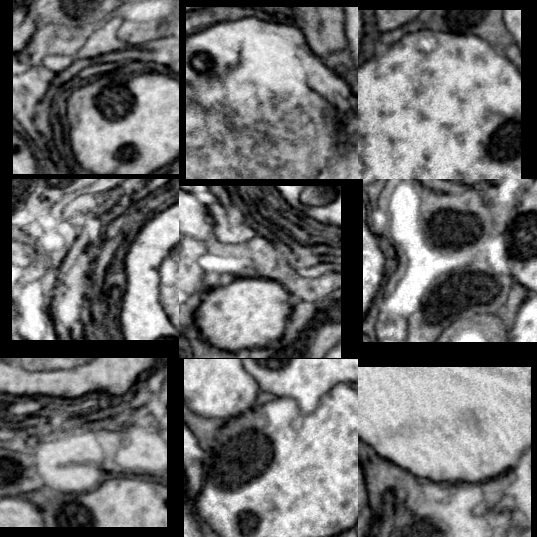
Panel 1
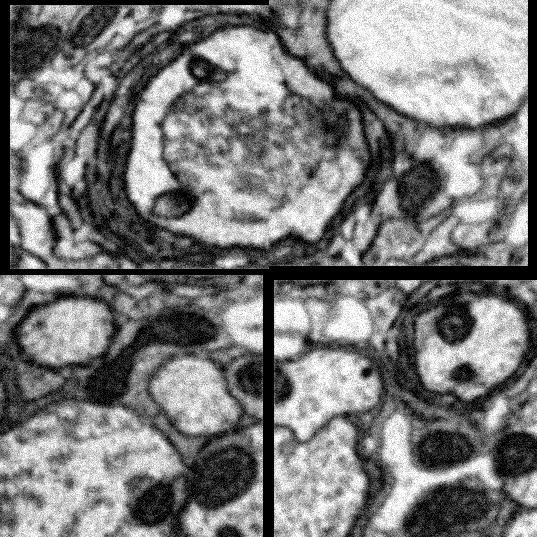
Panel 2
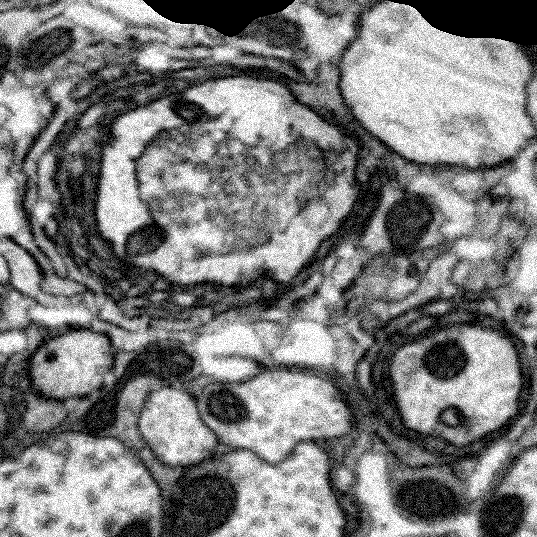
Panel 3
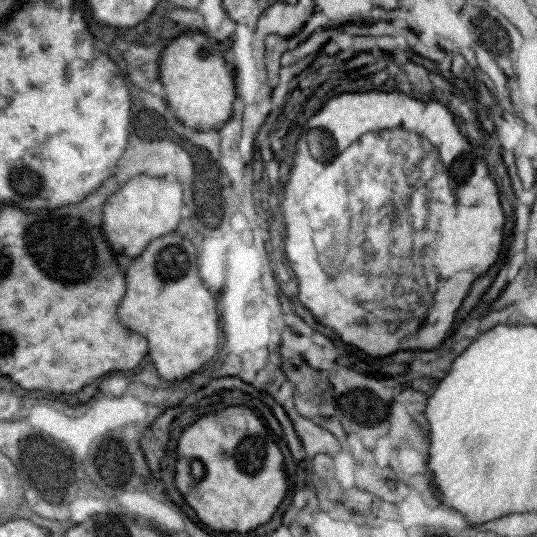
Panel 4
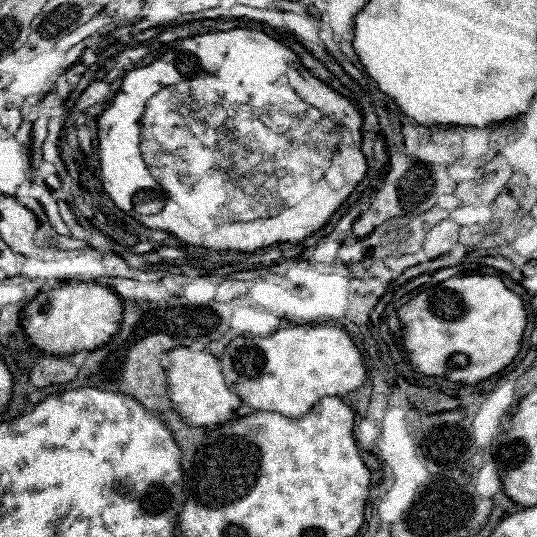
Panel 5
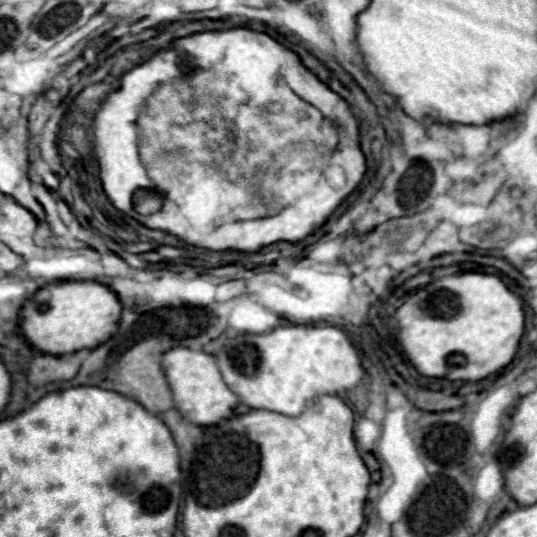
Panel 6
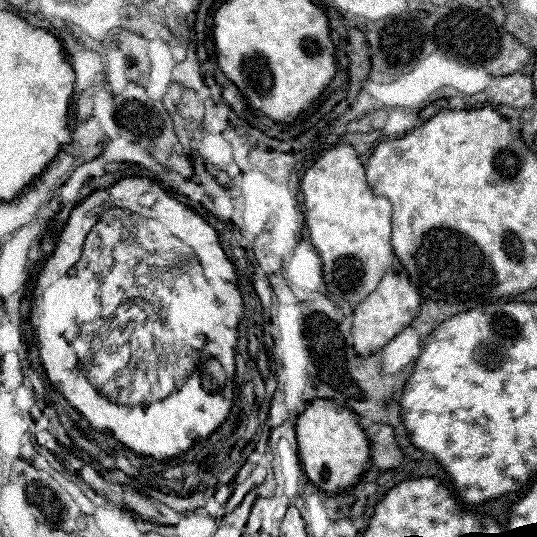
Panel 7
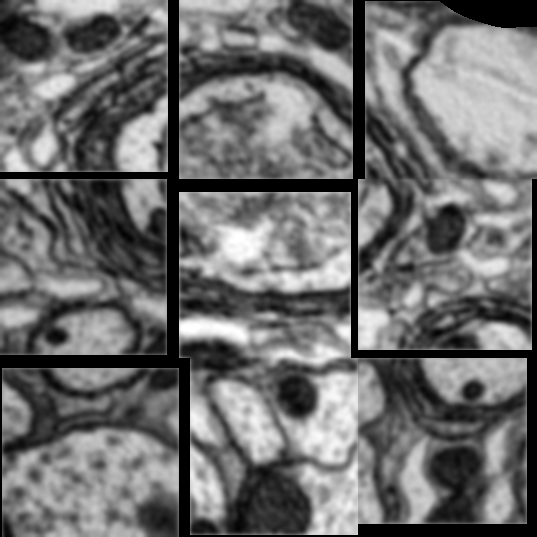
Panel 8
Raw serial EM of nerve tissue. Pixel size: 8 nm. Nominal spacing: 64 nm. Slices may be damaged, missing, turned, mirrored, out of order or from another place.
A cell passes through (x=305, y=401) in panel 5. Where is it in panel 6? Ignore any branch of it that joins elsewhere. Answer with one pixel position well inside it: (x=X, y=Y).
(x=281, y=372)

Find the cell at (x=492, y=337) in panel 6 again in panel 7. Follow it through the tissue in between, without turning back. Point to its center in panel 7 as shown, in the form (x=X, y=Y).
(x=271, y=41)

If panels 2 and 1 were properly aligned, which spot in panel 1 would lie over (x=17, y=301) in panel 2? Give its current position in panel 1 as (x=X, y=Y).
(x=193, y=282)

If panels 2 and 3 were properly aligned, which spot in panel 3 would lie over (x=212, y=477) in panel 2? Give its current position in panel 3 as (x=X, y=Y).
(x=191, y=510)

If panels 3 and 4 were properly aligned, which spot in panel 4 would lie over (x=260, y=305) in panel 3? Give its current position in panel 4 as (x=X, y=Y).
(x=275, y=284)

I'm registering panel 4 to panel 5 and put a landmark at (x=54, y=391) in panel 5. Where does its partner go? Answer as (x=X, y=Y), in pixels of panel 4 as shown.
(x=123, y=69)

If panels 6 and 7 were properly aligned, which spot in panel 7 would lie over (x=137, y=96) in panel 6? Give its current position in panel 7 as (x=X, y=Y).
(x=114, y=408)

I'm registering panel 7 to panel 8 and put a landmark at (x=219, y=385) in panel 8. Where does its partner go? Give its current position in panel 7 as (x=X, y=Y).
(x=362, y=348)

